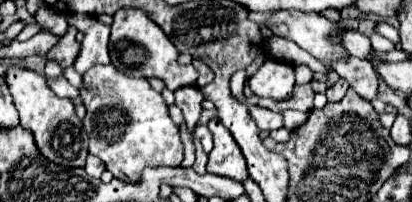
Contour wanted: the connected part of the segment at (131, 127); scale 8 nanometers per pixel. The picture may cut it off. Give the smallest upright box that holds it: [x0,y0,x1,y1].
[81,65,183,181]

